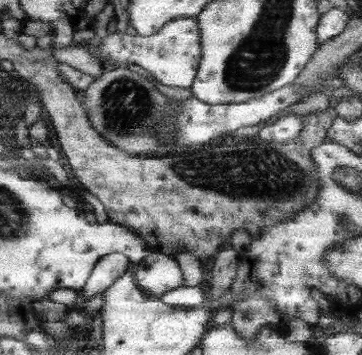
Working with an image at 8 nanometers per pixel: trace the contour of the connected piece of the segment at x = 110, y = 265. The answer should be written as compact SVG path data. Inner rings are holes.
M115 252L114 254L104 257L102 261L95 267L90 281L84 287L83 295L85 300L92 296L101 296L107 292L115 284L118 278L123 276L127 271L130 260L123 252Z

